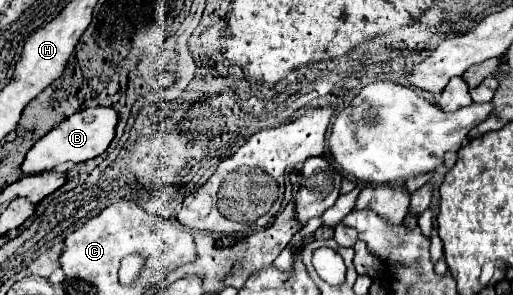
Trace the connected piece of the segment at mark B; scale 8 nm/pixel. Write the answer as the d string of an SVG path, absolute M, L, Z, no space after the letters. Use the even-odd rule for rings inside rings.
M96 106L96 108L86 108L82 112L76 112L74 116L66 118L60 126L56 126L54 130L50 130L46 136L42 136L26 154L24 162L22 162L22 172L24 174L38 174L44 170L54 170L56 166L64 164L64 162L86 162L90 158L100 156L112 142L114 134L116 134L116 124L118 124L118 114L114 108L104 108L104 106Z

